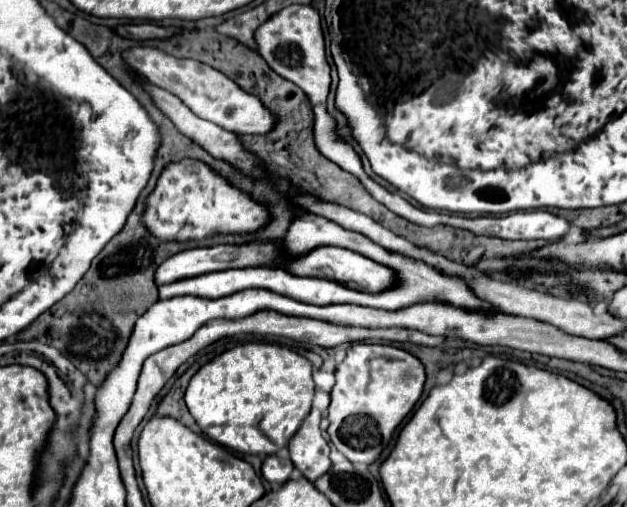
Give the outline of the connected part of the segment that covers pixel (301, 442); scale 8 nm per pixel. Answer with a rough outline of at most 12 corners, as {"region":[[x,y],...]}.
{"region":[[313,407],[289,441],[293,465],[311,483],[331,467]]}

